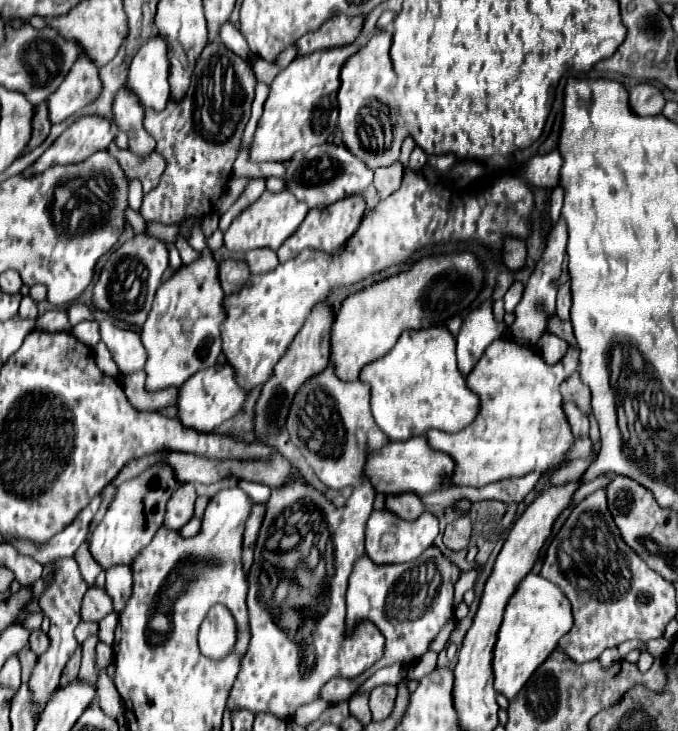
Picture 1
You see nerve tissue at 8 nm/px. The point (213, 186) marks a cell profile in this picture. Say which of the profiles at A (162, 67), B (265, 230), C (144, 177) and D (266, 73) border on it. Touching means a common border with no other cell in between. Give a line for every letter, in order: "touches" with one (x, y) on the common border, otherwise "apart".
A: touches (156, 109)
B: apart
C: touches (162, 173)
D: touches (254, 72)

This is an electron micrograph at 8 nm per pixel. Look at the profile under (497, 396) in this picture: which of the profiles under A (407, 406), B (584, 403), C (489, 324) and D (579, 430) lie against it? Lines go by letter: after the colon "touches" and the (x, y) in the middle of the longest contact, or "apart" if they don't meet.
A: touches (467, 424)
B: touches (560, 385)
C: touches (483, 352)
D: touches (568, 420)

